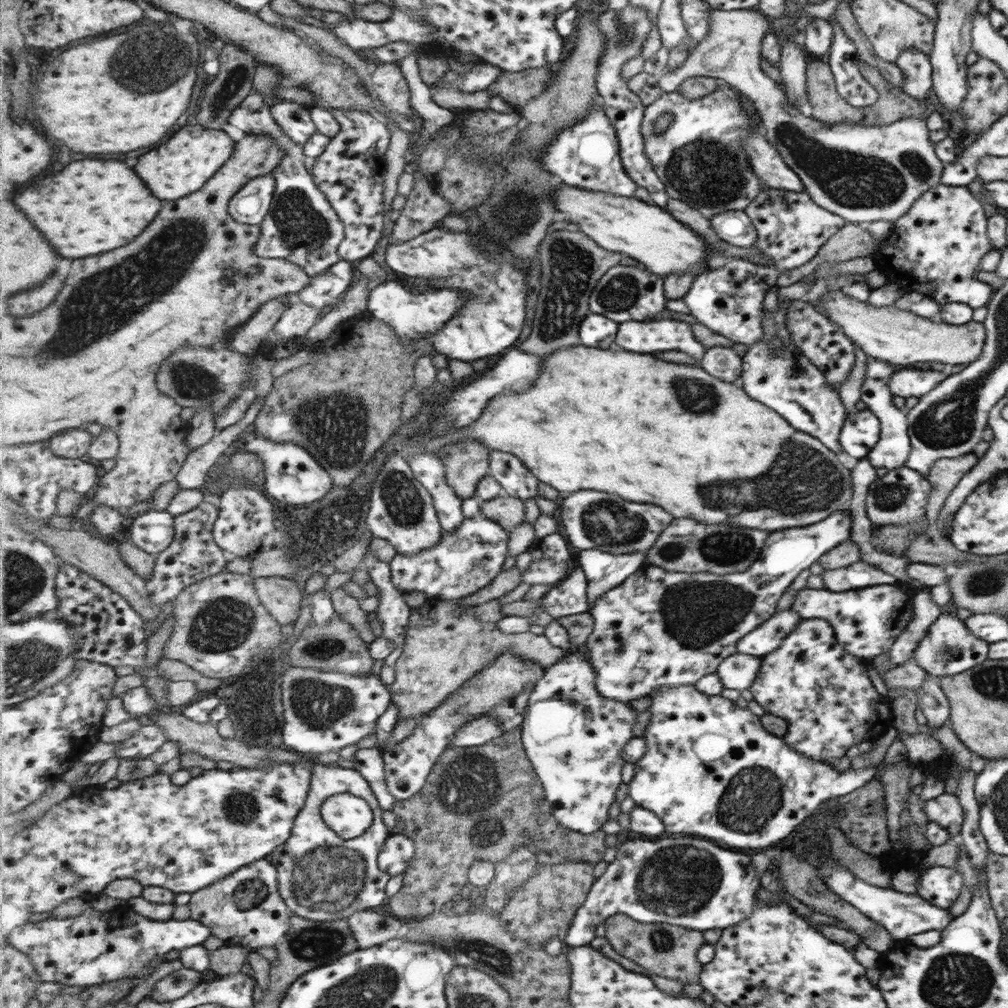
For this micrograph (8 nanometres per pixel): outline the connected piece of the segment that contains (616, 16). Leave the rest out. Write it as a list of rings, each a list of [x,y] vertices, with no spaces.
[[[627,4],[621,11],[608,9],[603,11],[598,17],[598,23],[605,33],[607,44],[603,57],[601,57],[597,86],[600,90],[600,96],[603,98],[604,109],[607,110],[608,117],[611,118],[612,125],[616,127],[620,137],[620,155],[623,158],[625,170],[638,186],[642,186],[649,192],[652,204],[663,208],[668,204],[669,196],[664,189],[660,175],[656,173],[655,166],[645,150],[647,142],[645,142],[642,131],[644,118],[647,116],[647,106],[642,102],[640,95],[632,91],[628,81],[621,75],[623,64],[642,54],[642,46],[657,23],[649,18],[648,10],[643,9],[643,7],[633,7],[631,4]]]

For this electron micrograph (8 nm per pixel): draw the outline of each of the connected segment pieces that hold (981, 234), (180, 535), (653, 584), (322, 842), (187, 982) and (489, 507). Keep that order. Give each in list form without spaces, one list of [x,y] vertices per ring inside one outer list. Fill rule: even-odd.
[[[939,184],[926,190],[917,198],[908,213],[897,221],[892,221],[892,232],[869,254],[877,262],[877,266],[876,269],[863,274],[867,286],[875,289],[885,282],[891,283],[905,292],[919,292],[928,296],[940,305],[960,302],[972,309],[987,305],[993,289],[989,284],[973,278],[980,270],[979,261],[992,249],[992,241],[986,235],[986,217],[982,205],[969,193],[966,185]]]
[[[205,500],[193,510],[174,517],[174,529],[176,533],[173,543],[164,552],[157,555],[153,576],[146,582],[147,592],[149,592],[152,602],[158,604],[158,606],[163,606],[163,604],[175,600],[188,586],[227,570],[226,566],[228,565],[230,557],[227,552],[223,551],[217,545],[212,531],[219,515],[219,505],[214,501]]]
[[[837,511],[807,528],[771,532],[752,565],[741,572],[711,574],[667,571],[647,565],[623,584],[606,592],[591,609],[594,629],[584,646],[597,675],[597,690],[605,698],[628,702],[647,696],[651,690],[675,686],[695,686],[706,674],[715,673],[724,658],[736,653],[740,638],[751,633],[775,611],[775,605],[797,574],[811,566],[822,554],[849,538],[849,511]]]
[[[338,764],[314,765],[312,789],[293,825],[292,836],[269,856],[278,870],[280,894],[294,915],[317,922],[333,922],[351,918],[365,910],[377,910],[377,906],[389,903],[391,876],[380,867],[379,856],[392,834],[383,822],[383,810],[368,779],[357,769]],[[343,793],[364,798],[374,812],[374,823],[365,834],[351,840],[341,838],[322,817],[323,803],[330,796]]]
[[[185,967],[157,981],[149,998],[157,1002],[179,1000],[193,992],[203,981],[201,972]]]
[[[504,493],[490,501],[482,502],[482,512],[495,522],[499,522],[510,532],[526,520],[526,501]]]

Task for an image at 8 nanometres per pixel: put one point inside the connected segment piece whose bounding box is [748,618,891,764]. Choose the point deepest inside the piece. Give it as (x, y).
(822, 692)

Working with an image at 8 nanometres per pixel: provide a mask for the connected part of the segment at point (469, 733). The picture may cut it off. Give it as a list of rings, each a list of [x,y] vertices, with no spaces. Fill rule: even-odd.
[[[481,717],[460,728],[450,744],[450,748],[481,746],[501,735],[502,726],[495,717]]]

